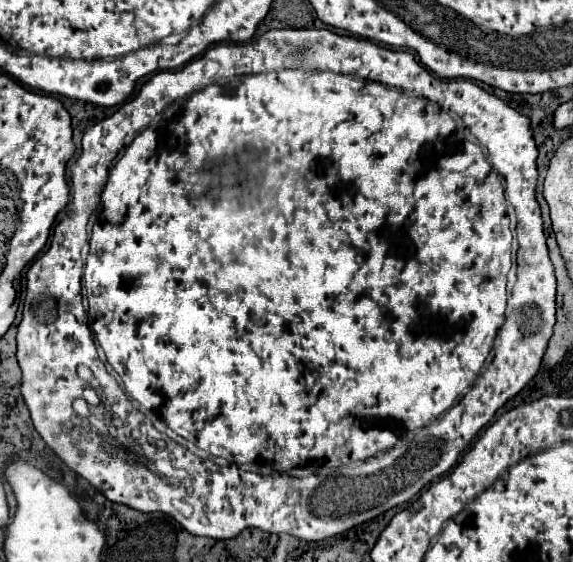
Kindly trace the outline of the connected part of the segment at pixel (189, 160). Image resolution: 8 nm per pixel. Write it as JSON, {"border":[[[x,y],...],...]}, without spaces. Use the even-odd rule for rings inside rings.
{"border":[[[273,29],[247,45],[219,43],[207,49],[199,59],[193,59],[189,65],[185,65],[185,69],[161,71],[153,75],[141,87],[135,99],[121,105],[117,113],[113,113],[111,117],[99,121],[97,125],[85,131],[81,155],[71,167],[71,189],[73,189],[71,215],[63,215],[63,219],[55,227],[51,247],[29,267],[25,275],[27,297],[23,307],[23,319],[19,323],[19,333],[17,333],[17,361],[23,369],[21,393],[29,407],[35,429],[45,439],[45,443],[75,473],[79,473],[93,487],[103,491],[103,495],[109,501],[123,503],[143,513],[153,513],[153,511],[167,513],[167,516],[179,521],[189,533],[211,537],[211,539],[231,539],[231,537],[237,537],[243,529],[251,529],[251,525],[257,525],[257,529],[267,533],[291,533],[293,537],[299,537],[303,541],[321,541],[325,537],[349,531],[351,527],[363,521],[369,521],[377,517],[379,513],[409,501],[429,481],[449,471],[457,463],[459,453],[491,421],[495,411],[503,407],[507,399],[517,395],[533,379],[533,375],[537,373],[541,365],[543,353],[547,349],[547,341],[553,333],[555,273],[553,273],[553,263],[549,259],[549,251],[545,245],[539,203],[535,199],[535,185],[539,177],[535,159],[537,159],[537,147],[533,141],[533,133],[529,129],[529,119],[517,113],[515,109],[511,109],[509,105],[505,105],[499,97],[487,93],[485,89],[481,89],[479,85],[471,81],[463,81],[463,79],[443,81],[439,77],[433,77],[427,69],[423,69],[415,61],[415,57],[409,51],[379,47],[367,39],[339,35],[329,29]],[[447,113],[455,113],[454,116],[461,117],[462,125],[457,127],[455,119]],[[127,137],[135,137],[135,139],[125,149],[125,153],[119,157],[119,161],[113,165],[109,173],[111,161],[127,145]],[[85,302],[89,302],[89,315],[93,319],[95,339],[105,351],[111,367],[119,373],[124,390],[135,407],[138,408],[140,405],[157,413],[169,429],[173,429],[177,435],[185,437],[187,441],[195,443],[201,450],[201,454],[196,456],[201,459],[199,487],[191,489],[191,469],[184,469],[180,461],[175,459],[153,461],[153,469],[160,463],[160,471],[155,473],[143,461],[137,461],[135,453],[129,453],[117,447],[115,437],[121,437],[117,433],[117,427],[130,424],[133,425],[130,428],[139,428],[145,417],[133,408],[115,378],[99,359],[93,333],[87,321],[87,313],[85,313],[85,308],[88,308]],[[489,351],[494,352],[493,361],[490,365],[485,365],[485,357],[490,354]],[[83,379],[89,382],[92,388],[100,391],[98,395],[102,397],[103,407],[115,413],[112,423],[95,427],[83,421],[77,413],[73,413],[71,403],[87,387]],[[419,427],[423,429],[411,435],[411,449],[409,449],[409,443],[395,445],[407,431],[413,431]],[[335,467],[341,467],[343,473],[319,471],[319,469],[335,469]],[[277,471],[297,471],[297,473],[303,471],[307,477],[291,477],[287,473]]]}

